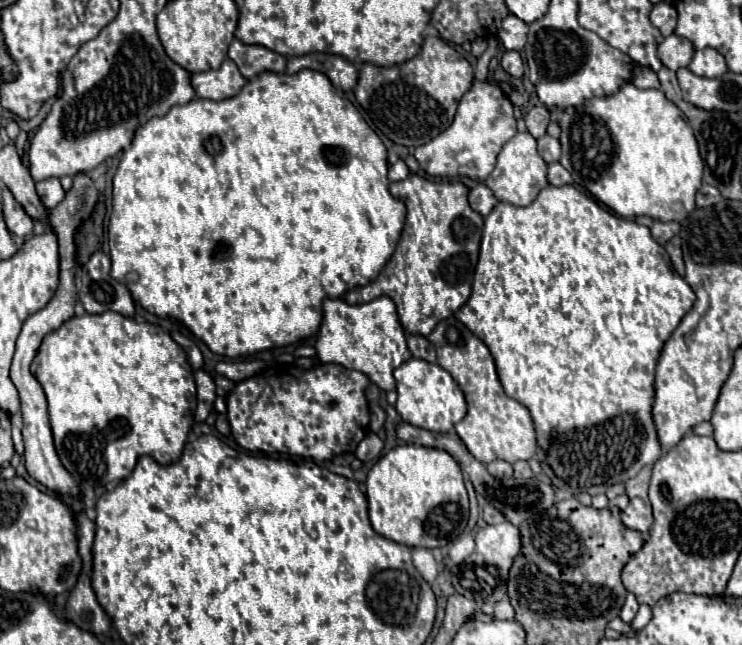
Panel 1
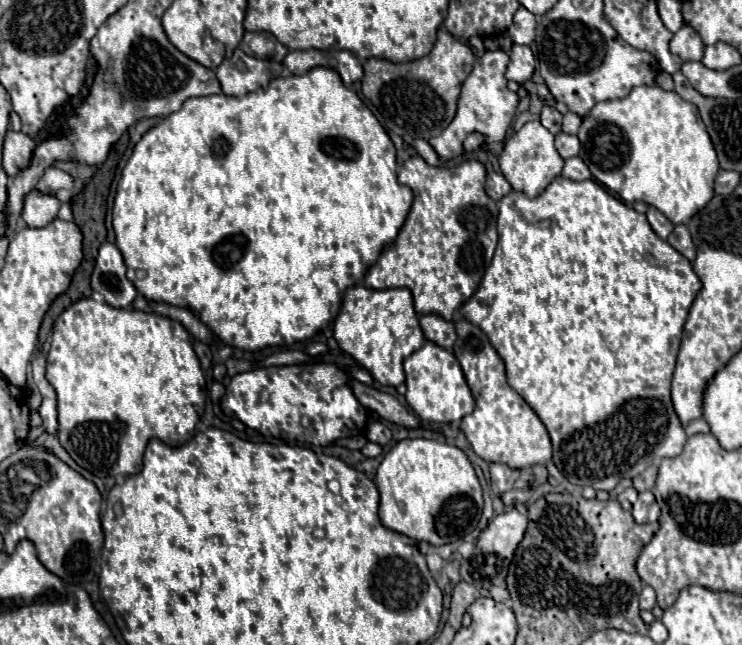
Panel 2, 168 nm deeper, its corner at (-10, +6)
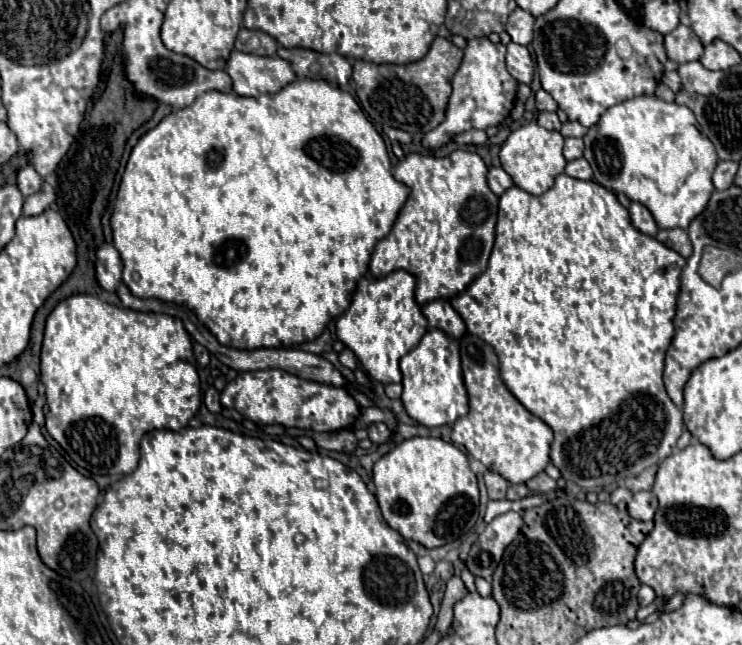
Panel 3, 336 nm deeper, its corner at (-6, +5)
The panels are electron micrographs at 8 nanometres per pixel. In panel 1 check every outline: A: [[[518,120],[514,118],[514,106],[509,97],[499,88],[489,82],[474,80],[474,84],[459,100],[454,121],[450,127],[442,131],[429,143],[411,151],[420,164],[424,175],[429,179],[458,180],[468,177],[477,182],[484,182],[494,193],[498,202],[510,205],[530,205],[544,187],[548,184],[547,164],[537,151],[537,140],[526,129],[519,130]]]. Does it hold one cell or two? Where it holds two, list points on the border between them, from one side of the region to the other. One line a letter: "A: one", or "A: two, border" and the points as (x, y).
A: two, border (518, 129), (501, 147), (493, 169), (482, 181)

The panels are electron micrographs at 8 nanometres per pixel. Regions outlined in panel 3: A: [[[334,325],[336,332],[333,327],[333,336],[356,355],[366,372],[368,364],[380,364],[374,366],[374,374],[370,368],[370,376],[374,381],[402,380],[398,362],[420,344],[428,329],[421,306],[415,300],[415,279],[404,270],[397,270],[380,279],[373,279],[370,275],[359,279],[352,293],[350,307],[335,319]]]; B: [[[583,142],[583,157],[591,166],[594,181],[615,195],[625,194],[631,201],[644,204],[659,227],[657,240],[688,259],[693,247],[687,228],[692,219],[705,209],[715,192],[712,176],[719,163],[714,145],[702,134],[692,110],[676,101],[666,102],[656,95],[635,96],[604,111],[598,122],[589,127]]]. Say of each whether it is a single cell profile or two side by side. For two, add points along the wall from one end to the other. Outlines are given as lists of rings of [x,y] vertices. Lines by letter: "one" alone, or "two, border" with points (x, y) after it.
A: one
B: two, border (659, 229), (672, 227), (686, 229)

